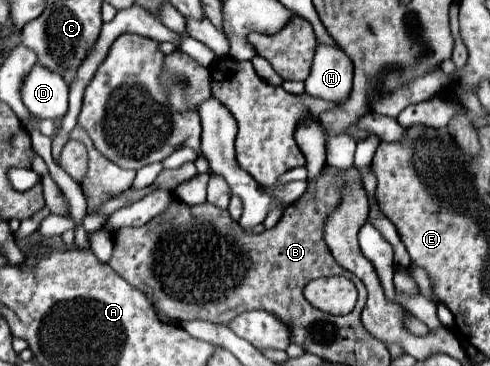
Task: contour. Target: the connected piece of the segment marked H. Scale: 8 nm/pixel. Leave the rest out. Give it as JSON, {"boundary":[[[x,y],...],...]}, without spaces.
{"boundary":[[[321,43],[315,51],[311,73],[305,79],[305,91],[311,97],[339,105],[345,99],[349,99],[351,89],[353,89],[351,59],[339,47]]]}

